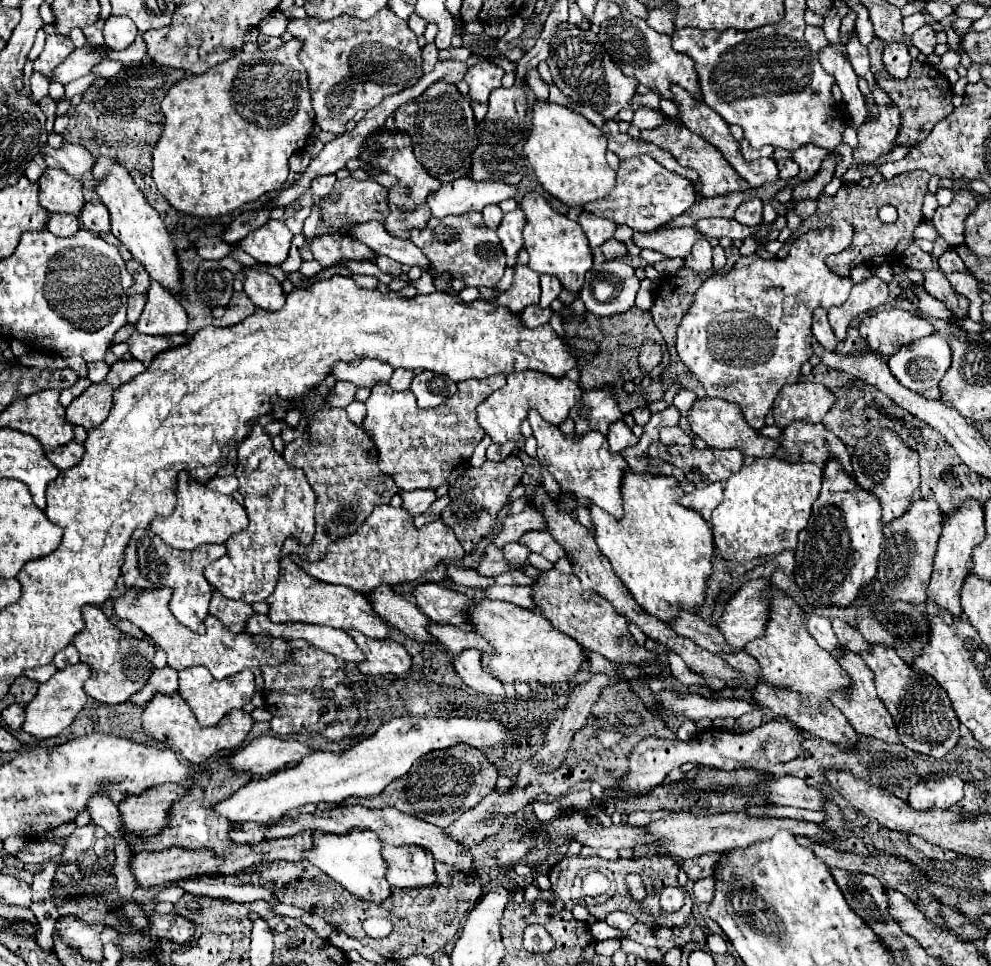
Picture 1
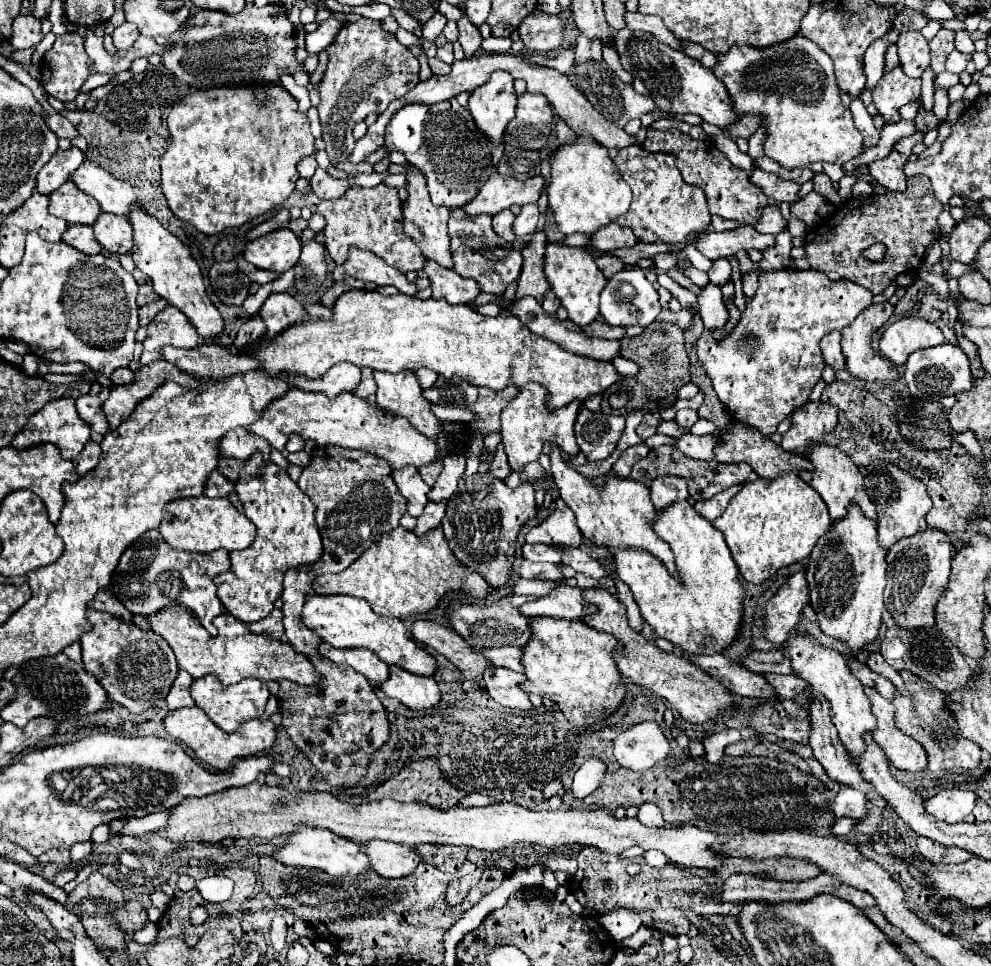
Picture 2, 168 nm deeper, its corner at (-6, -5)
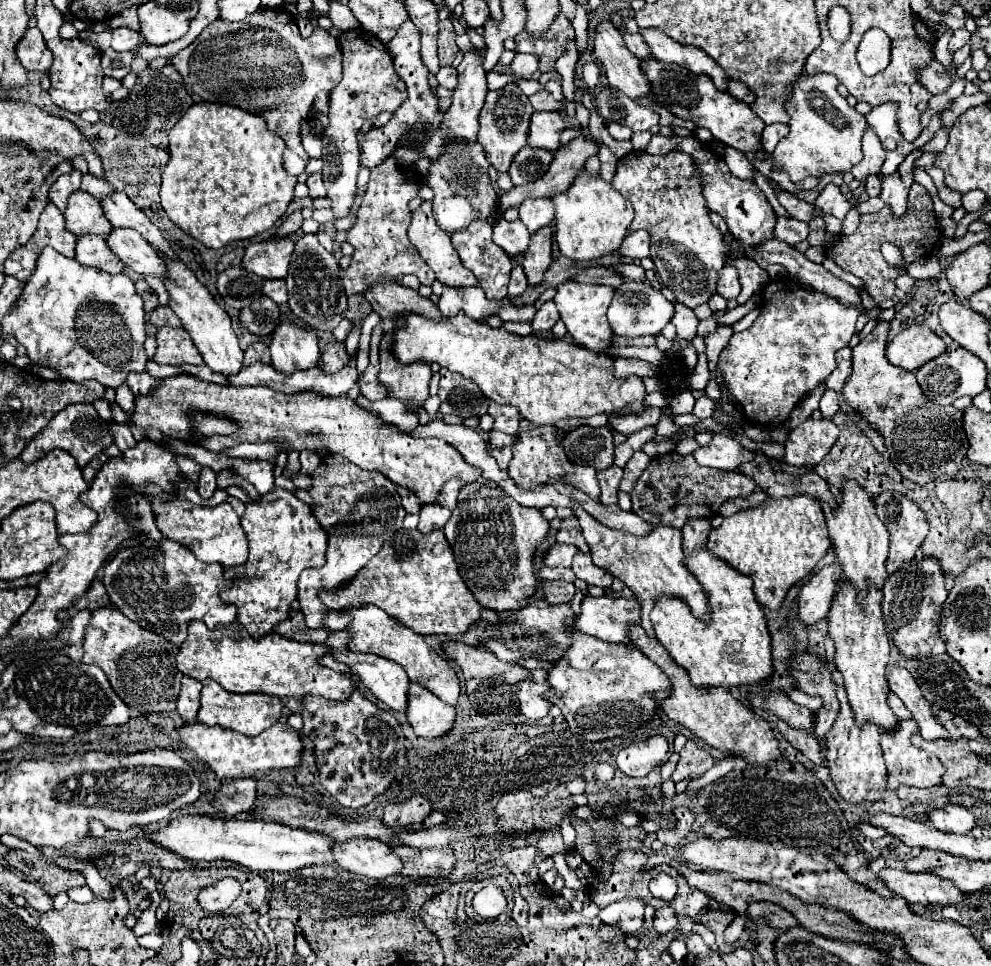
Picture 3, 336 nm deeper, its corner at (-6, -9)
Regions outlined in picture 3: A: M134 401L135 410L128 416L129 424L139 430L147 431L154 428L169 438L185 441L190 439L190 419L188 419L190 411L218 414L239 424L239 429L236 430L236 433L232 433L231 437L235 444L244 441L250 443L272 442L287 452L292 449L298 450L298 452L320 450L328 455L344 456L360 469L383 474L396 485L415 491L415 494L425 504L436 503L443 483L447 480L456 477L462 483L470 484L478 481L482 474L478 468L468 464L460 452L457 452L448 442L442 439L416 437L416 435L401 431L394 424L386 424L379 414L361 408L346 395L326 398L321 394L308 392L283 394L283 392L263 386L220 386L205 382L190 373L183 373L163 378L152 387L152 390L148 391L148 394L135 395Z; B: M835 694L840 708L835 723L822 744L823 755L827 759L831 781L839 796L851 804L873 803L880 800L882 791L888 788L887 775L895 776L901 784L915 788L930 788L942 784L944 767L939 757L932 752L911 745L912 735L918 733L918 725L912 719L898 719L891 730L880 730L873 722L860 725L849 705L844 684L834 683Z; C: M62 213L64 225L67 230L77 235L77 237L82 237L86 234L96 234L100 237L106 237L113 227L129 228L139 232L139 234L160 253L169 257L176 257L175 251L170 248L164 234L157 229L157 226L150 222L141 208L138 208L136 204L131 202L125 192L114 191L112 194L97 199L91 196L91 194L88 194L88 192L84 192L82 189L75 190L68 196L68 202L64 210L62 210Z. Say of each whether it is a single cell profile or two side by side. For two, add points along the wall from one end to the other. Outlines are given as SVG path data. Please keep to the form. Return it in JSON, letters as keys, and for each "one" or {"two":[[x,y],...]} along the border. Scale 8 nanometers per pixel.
{"A":"one","B":{"two":[[881,730],[879,732],[879,742],[888,773]]},"C":{"two":[[99,199],[98,204],[103,212],[103,216],[113,226]]}}

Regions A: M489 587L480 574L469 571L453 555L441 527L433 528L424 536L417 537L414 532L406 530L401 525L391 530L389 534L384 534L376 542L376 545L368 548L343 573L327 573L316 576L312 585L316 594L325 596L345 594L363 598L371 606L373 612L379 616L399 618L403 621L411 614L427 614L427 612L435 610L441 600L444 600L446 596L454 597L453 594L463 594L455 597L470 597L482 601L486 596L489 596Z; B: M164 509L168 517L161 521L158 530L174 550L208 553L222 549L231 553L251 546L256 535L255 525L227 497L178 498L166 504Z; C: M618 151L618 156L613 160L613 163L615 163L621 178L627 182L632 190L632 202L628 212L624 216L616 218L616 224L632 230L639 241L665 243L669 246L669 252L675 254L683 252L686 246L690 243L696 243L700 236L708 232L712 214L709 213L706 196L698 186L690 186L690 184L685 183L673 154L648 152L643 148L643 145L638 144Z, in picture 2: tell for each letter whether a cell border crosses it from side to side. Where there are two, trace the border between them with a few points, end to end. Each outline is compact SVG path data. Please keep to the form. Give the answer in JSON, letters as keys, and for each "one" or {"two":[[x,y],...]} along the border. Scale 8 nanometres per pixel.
{"A":"one","B":"one","C":"one"}

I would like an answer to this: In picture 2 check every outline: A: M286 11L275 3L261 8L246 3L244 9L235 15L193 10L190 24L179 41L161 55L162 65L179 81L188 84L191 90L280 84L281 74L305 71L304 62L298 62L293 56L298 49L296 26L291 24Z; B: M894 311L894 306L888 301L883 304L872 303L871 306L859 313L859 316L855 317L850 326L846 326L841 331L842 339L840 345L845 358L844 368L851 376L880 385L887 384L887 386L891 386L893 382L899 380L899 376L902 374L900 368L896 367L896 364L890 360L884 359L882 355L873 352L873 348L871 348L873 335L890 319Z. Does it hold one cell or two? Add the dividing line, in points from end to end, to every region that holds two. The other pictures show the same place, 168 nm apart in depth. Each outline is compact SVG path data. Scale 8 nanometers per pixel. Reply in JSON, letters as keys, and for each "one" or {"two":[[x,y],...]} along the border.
{"A":"one","B":"one"}

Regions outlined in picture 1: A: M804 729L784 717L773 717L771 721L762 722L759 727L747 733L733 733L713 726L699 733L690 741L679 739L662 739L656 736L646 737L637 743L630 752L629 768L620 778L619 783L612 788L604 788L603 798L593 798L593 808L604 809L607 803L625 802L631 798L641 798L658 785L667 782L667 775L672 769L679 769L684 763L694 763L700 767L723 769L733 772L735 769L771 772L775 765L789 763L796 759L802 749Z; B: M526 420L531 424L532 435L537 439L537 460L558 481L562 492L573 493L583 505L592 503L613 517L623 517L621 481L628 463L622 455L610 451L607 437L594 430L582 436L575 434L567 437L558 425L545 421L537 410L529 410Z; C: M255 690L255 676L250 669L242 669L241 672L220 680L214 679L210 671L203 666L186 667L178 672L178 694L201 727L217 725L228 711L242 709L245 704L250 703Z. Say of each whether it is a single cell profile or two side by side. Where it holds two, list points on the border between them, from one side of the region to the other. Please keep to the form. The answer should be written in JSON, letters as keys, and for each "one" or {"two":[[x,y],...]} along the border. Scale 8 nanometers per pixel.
{"A":"one","B":"one","C":"one"}

